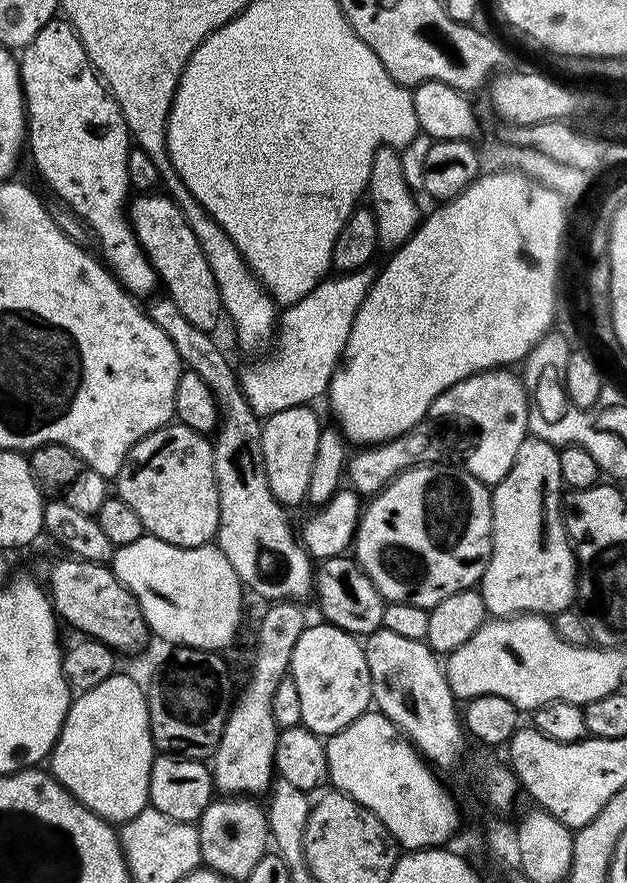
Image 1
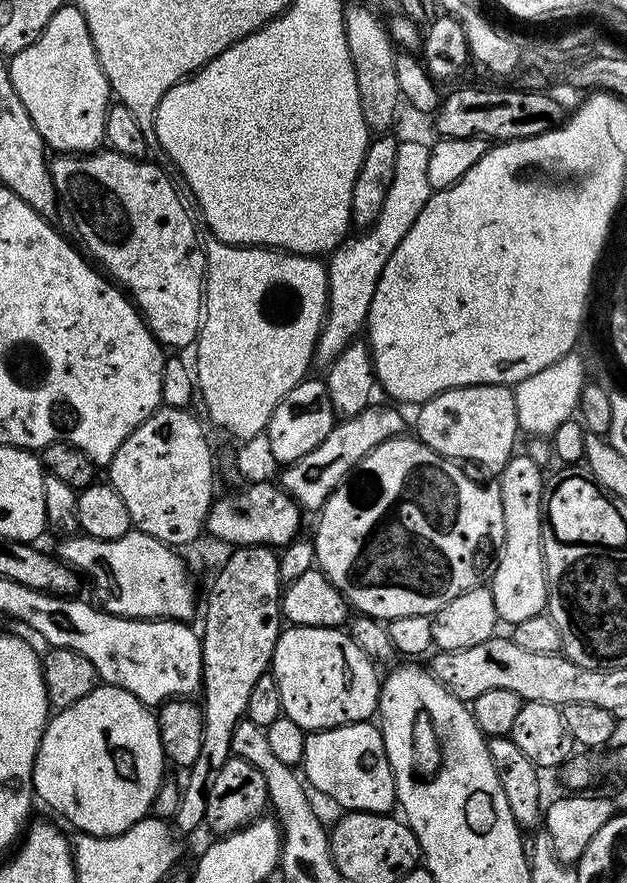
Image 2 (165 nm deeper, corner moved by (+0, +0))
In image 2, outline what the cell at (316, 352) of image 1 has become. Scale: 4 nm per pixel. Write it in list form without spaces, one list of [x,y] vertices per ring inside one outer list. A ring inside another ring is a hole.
[[[400,142],[393,185],[390,186],[386,203],[378,218],[360,237],[349,236],[329,255],[326,262],[329,313],[316,344],[315,359],[319,363],[331,363],[363,331],[370,303],[377,290],[378,278],[381,277],[386,262],[392,259],[394,250],[408,236],[411,226],[414,226],[418,215],[424,212],[426,202],[434,194],[427,181],[429,150],[430,148],[419,143]]]

